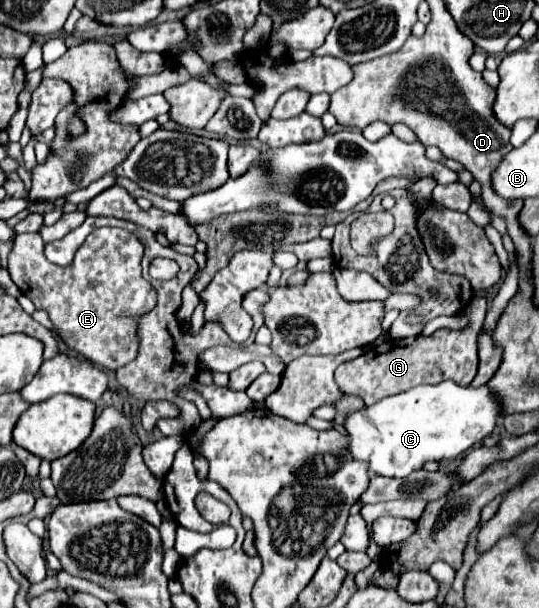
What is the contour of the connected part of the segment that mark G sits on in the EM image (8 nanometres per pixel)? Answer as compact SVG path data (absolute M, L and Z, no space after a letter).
M474 297L468 303L466 315L470 319L470 327L464 331L452 329L438 329L432 335L416 335L406 339L392 339L386 341L354 361L342 363L336 373L334 381L344 393L354 393L364 399L366 405L376 403L380 397L396 395L408 391L422 383L440 383L444 379L452 379L454 383L468 387L478 369L478 331L484 325L486 317L486 297Z

